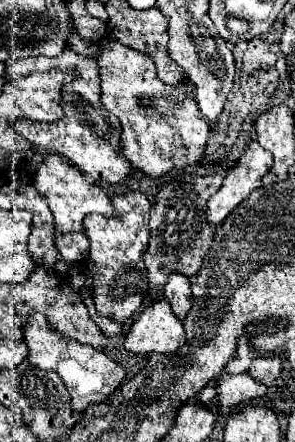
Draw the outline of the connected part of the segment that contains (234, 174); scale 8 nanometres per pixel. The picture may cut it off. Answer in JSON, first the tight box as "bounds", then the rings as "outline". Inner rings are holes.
{"bounds":[207,139,273,223],"outline":[[[255,139],[249,143],[239,167],[231,169],[223,179],[221,189],[207,201],[209,223],[223,223],[223,219],[245,199],[253,189],[263,185],[263,177],[273,165],[271,153],[267,153]]]}

